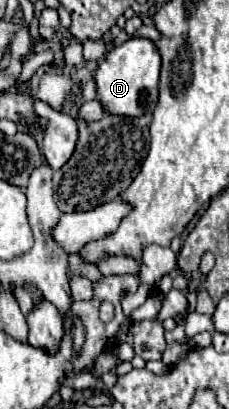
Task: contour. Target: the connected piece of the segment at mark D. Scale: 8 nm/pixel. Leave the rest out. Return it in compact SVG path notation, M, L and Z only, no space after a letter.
M129 38L115 46L95 70L99 100L111 114L119 116L141 116L151 114L157 104L157 84L161 70L161 54L149 38Z

